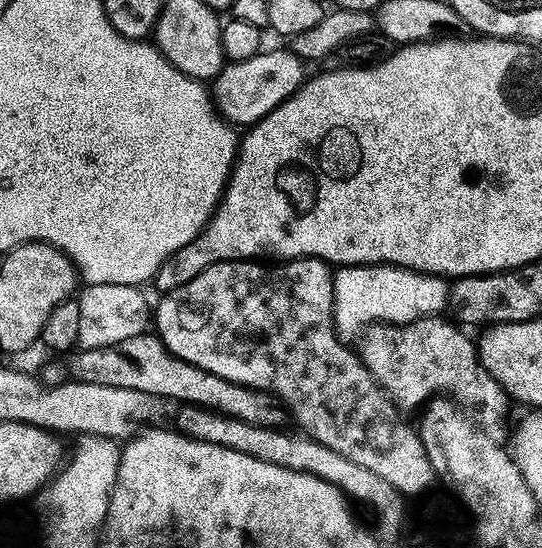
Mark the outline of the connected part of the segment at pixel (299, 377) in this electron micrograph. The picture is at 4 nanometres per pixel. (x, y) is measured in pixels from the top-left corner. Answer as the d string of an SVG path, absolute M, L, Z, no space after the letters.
M303 256L299 260L287 260L284 262L254 262L252 260L224 260L218 264L212 264L204 268L191 282L179 286L160 297L161 301L155 304L155 332L161 337L165 348L172 356L186 360L189 364L194 364L196 368L202 368L205 372L215 374L219 378L229 380L232 384L242 384L248 388L257 388L260 392L271 392L278 400L284 402L290 409L302 408L309 415L311 435L323 446L351 458L351 462L359 462L359 466L367 466L367 470L379 474L379 478L384 478L386 482L391 482L395 490L406 498L412 496L425 496L428 492L433 492L437 488L437 472L433 469L433 460L429 457L429 452L425 449L425 444L421 441L421 436L409 425L409 420L404 416L402 409L396 400L377 383L377 379L369 373L364 359L357 356L348 348L342 337L339 335L337 325L333 317L333 278L334 269L326 264L324 260L319 260L315 256Z

